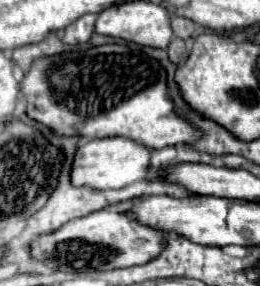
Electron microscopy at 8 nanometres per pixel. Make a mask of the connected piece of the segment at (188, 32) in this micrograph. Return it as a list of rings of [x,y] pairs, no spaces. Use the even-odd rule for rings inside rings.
[[[172,16],[172,30],[174,30],[174,36],[182,38],[182,40],[188,40],[192,38],[194,34],[194,28],[196,24],[188,18],[180,18],[180,16]]]

